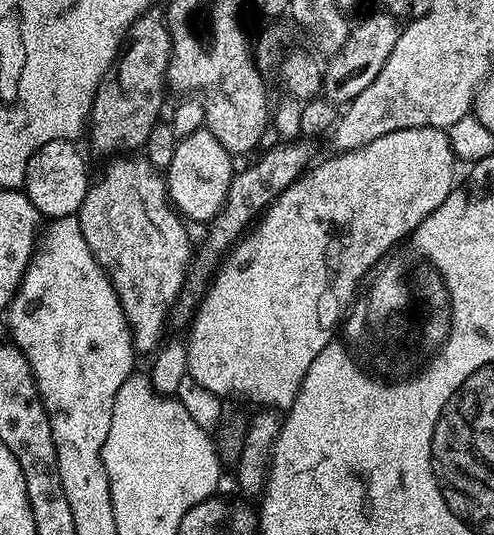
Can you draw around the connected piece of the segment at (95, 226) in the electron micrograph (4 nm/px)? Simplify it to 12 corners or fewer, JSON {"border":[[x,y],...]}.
{"border":[[116,155],[78,212],[137,354],[165,340],[194,241],[161,170]]}

